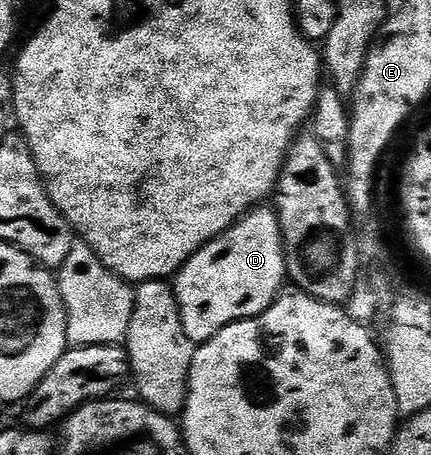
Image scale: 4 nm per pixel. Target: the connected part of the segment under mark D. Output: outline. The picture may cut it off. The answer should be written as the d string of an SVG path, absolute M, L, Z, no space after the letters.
M259 205L252 211L247 211L237 223L226 230L211 243L206 243L194 254L186 264L178 270L172 286L178 298L180 317L184 321L184 333L195 345L207 343L220 329L241 319L254 319L260 313L270 308L274 300L283 290L282 282L287 282L286 254L282 244L282 230L278 220L277 210L269 206Z

